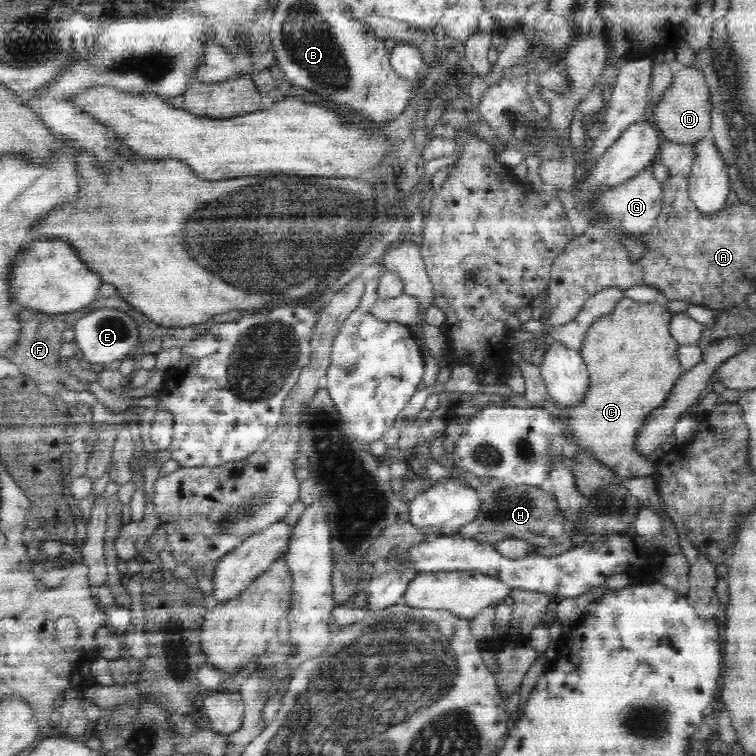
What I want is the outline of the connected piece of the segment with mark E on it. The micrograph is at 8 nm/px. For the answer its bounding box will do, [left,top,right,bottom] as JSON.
[73,308,140,364]

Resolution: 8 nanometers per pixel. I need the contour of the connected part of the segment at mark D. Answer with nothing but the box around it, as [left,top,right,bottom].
[652,66,711,144]

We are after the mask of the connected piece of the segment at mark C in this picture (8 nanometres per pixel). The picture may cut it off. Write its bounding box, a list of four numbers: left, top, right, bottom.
[563,297,685,481]

